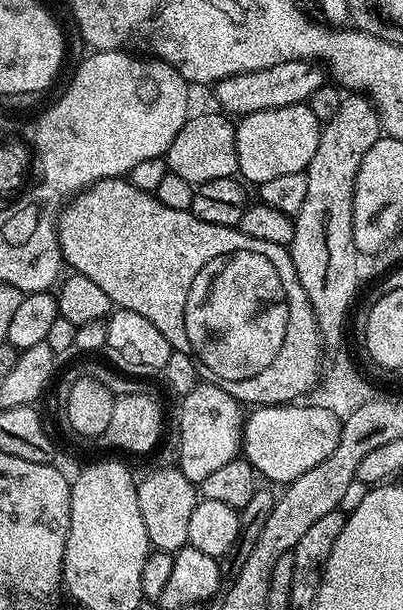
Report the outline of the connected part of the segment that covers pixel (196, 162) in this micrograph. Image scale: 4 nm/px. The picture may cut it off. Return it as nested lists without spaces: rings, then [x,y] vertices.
[[[195,113],[187,118],[180,132],[176,132],[176,140],[172,140],[164,155],[167,171],[188,180],[195,187],[208,180],[232,178],[238,174],[235,123],[225,113],[217,113]]]

